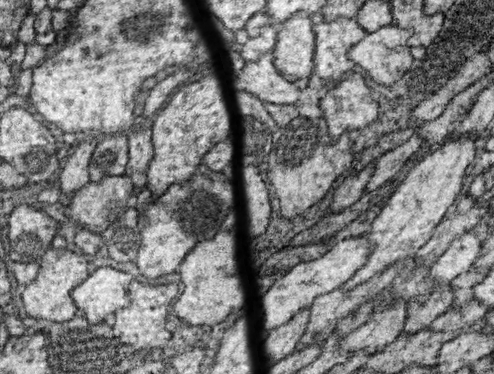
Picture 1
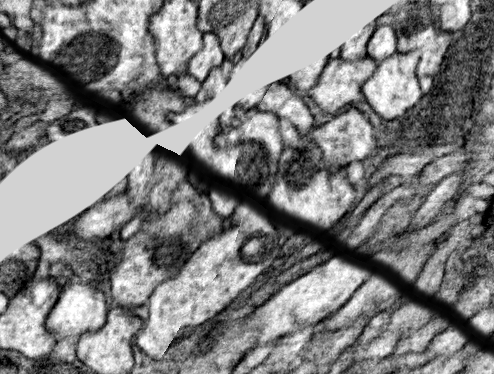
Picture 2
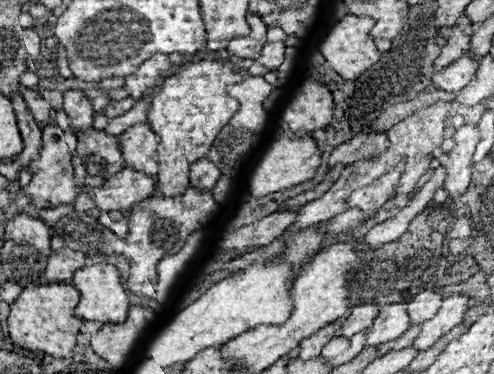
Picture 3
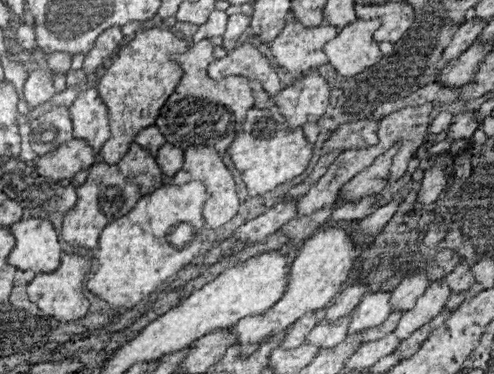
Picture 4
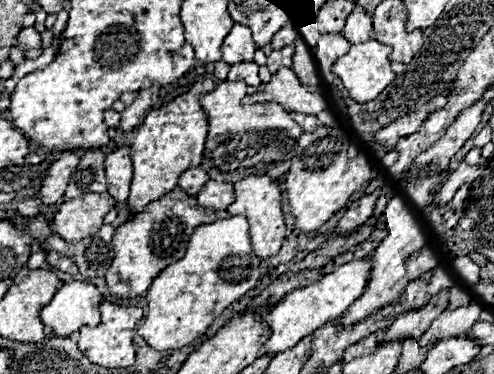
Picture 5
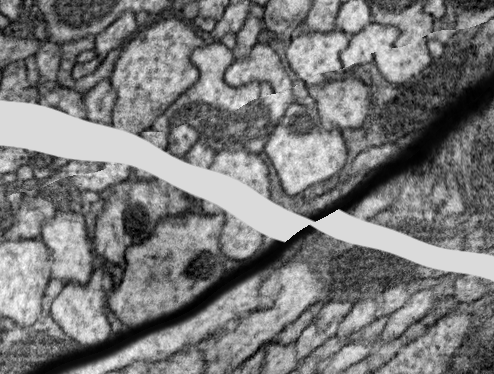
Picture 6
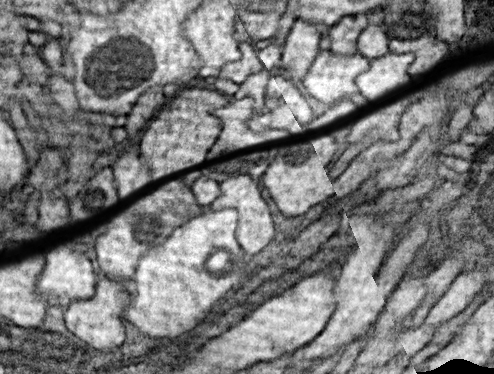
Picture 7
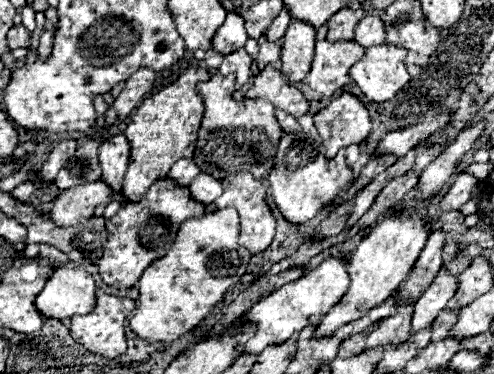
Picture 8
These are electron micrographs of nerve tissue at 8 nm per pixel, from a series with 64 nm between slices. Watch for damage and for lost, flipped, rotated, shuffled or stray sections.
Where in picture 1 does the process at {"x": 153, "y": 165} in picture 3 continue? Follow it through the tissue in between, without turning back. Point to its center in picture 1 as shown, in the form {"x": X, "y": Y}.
{"x": 139, "y": 143}

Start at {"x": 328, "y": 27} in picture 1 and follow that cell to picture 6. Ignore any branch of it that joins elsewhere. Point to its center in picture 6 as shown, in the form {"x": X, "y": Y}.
{"x": 310, "y": 57}

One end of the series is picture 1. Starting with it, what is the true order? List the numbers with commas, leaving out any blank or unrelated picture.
1, 5, 8, 2, 7, 4, 3, 6

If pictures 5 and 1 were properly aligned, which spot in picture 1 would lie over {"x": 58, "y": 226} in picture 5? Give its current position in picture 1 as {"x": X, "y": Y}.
{"x": 81, "y": 208}

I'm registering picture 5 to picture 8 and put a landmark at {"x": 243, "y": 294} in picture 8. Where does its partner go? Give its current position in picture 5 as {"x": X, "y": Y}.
{"x": 252, "y": 301}

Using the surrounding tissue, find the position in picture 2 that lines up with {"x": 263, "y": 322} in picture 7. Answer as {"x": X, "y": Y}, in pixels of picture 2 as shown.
{"x": 288, "y": 299}

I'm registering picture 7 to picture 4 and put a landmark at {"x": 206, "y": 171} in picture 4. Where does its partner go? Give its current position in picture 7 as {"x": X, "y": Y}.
{"x": 240, "y": 198}

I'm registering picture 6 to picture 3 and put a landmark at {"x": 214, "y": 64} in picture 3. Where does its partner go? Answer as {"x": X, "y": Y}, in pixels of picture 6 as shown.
{"x": 177, "y": 25}

